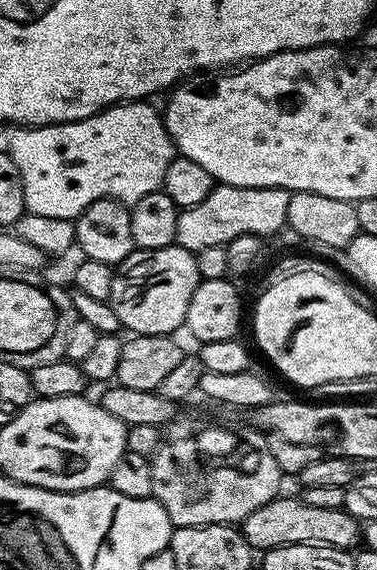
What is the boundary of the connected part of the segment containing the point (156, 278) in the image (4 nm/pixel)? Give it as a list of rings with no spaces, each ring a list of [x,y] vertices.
[[[177,244],[172,246],[165,246],[164,248],[156,248],[155,250],[140,250],[134,249],[123,262],[118,263],[115,272],[114,279],[112,280],[112,292],[110,293],[109,304],[114,309],[114,314],[118,317],[119,327],[130,329],[130,332],[134,334],[169,334],[173,335],[174,330],[182,330],[186,325],[186,313],[188,312],[188,300],[192,300],[192,292],[196,292],[196,288],[199,284],[198,269],[196,268],[196,260],[194,254],[191,251],[186,250],[183,246]]]

